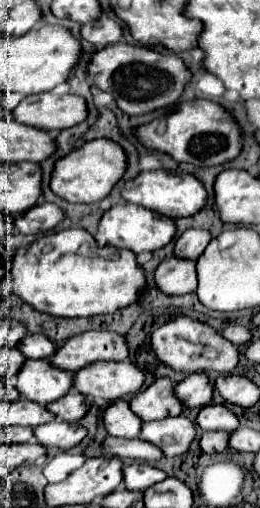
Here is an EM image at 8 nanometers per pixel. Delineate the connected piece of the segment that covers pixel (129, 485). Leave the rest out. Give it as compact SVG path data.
M135 462L135 464L129 464L123 468L123 484L131 492L143 492L149 486L153 486L165 478L167 478L167 474L163 470L153 468L145 462Z

